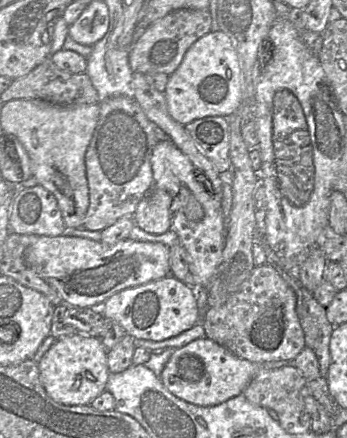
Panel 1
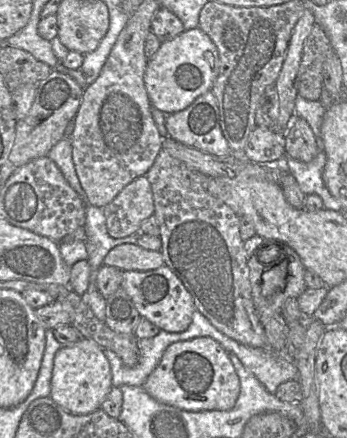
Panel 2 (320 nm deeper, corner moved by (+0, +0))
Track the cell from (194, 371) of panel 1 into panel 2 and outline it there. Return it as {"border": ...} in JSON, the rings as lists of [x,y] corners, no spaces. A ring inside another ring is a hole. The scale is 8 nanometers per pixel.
{"border":[[[197,337],[171,344],[143,388],[158,402],[182,410],[227,411],[234,407],[238,399],[240,381],[229,354],[222,345],[210,337]]]}

